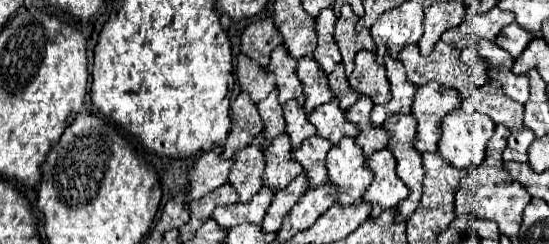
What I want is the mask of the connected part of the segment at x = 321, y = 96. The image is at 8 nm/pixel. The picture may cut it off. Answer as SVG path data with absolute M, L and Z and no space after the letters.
M305 57L305 59L297 61L295 75L299 77L299 81L303 85L305 113L311 113L321 103L329 103L329 99L333 99L329 95L329 85L325 83L327 77L321 75L321 69L317 67L317 63L313 63L311 57Z

